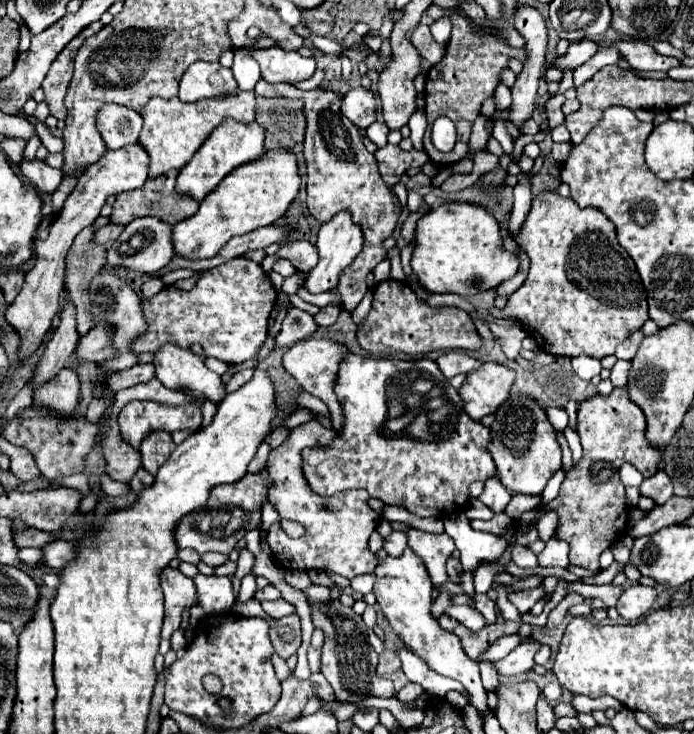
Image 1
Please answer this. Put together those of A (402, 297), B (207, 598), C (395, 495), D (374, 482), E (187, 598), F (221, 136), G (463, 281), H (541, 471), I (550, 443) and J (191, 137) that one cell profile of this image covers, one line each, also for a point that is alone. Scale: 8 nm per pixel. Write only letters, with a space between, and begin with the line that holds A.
A
B
C D
E
F
G
H I
J

